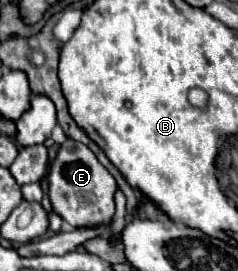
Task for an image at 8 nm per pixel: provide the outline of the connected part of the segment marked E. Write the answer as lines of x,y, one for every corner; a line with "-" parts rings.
66,139
48,167
48,197
56,215
60,215
72,227
100,225
114,217
114,193
118,189
116,179
96,159
96,155
78,141

